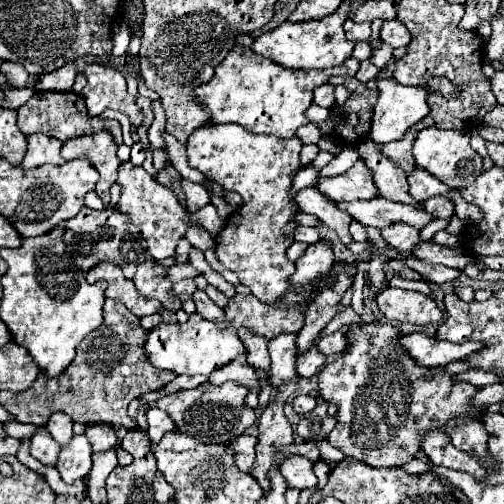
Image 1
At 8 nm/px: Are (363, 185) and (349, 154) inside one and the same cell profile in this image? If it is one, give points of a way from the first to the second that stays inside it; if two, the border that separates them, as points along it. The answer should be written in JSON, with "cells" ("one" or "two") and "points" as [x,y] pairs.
{"cells":"two","points":[[318,181],[346,173],[359,159]]}

